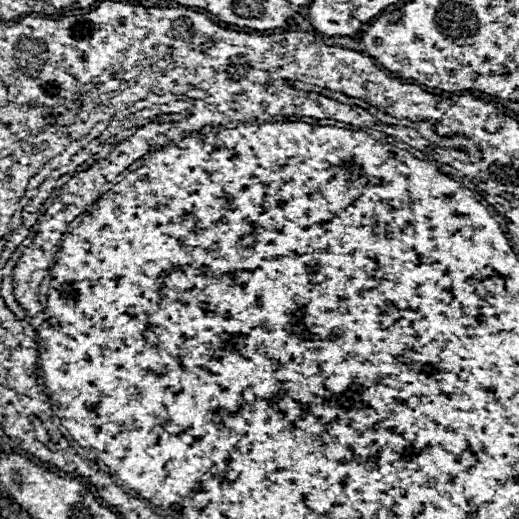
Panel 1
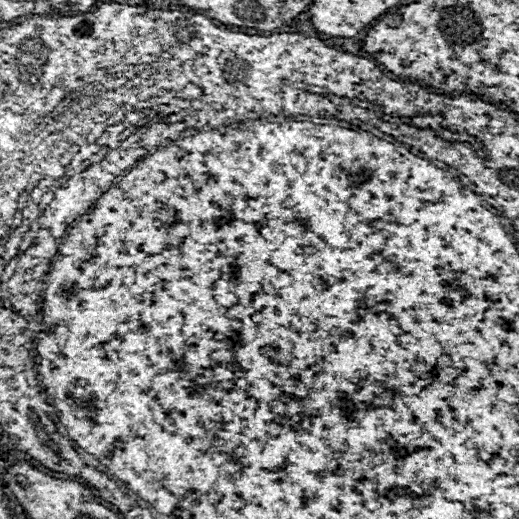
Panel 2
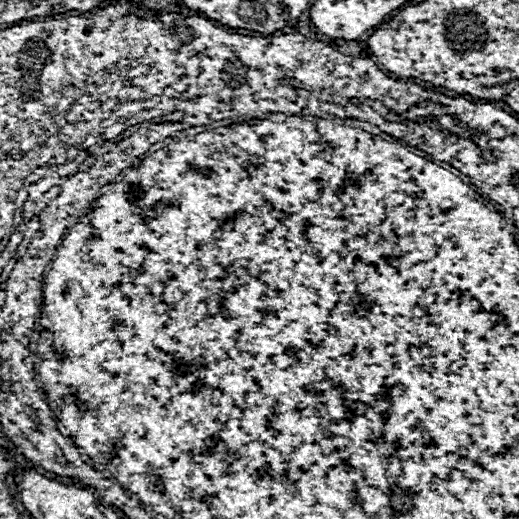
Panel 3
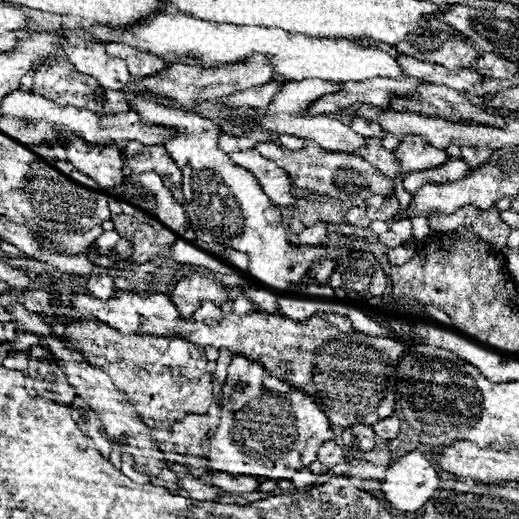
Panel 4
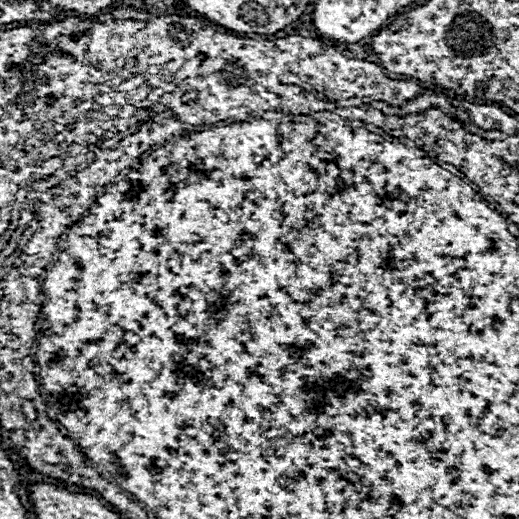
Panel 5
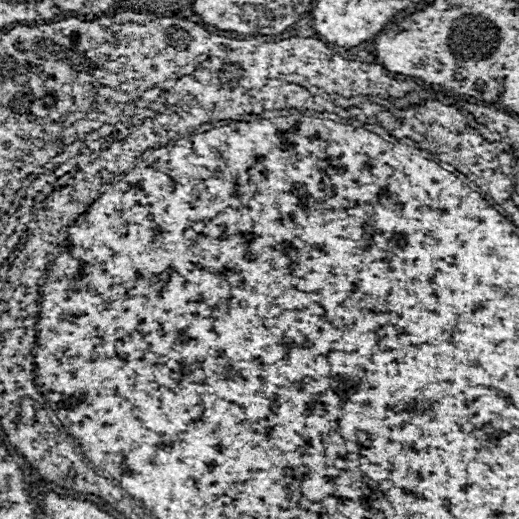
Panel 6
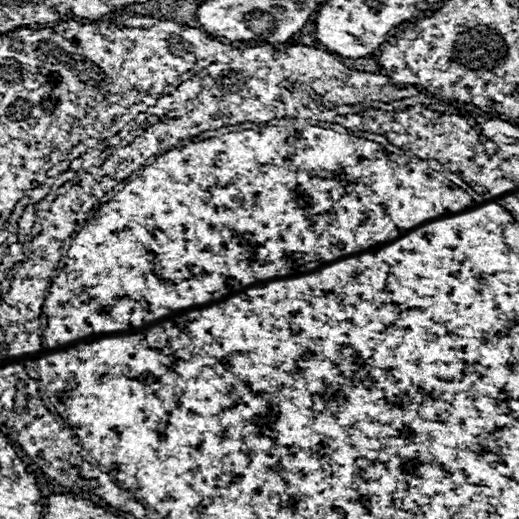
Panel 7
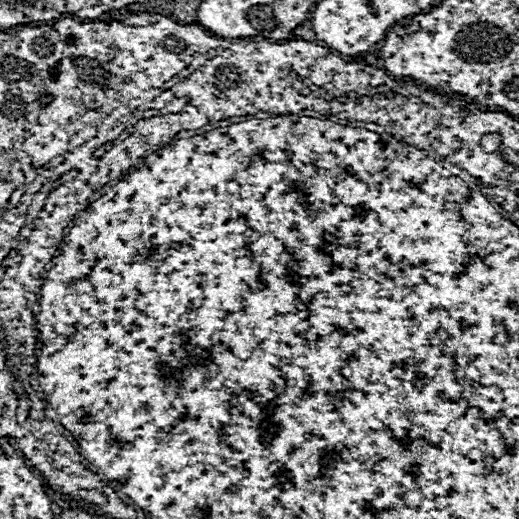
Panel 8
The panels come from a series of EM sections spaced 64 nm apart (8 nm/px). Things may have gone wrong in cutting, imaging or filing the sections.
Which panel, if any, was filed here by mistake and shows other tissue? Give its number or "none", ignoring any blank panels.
4

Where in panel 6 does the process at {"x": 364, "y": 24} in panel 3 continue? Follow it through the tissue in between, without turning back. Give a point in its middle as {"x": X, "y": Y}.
{"x": 350, "y": 13}

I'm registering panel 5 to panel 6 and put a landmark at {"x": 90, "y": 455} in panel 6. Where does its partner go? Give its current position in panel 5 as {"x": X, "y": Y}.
{"x": 90, "y": 455}

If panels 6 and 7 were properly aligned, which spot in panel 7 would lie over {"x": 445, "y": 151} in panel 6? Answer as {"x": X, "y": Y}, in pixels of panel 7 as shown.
{"x": 449, "y": 161}

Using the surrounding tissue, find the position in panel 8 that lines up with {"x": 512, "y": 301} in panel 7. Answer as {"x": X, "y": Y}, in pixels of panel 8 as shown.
{"x": 514, "y": 307}

